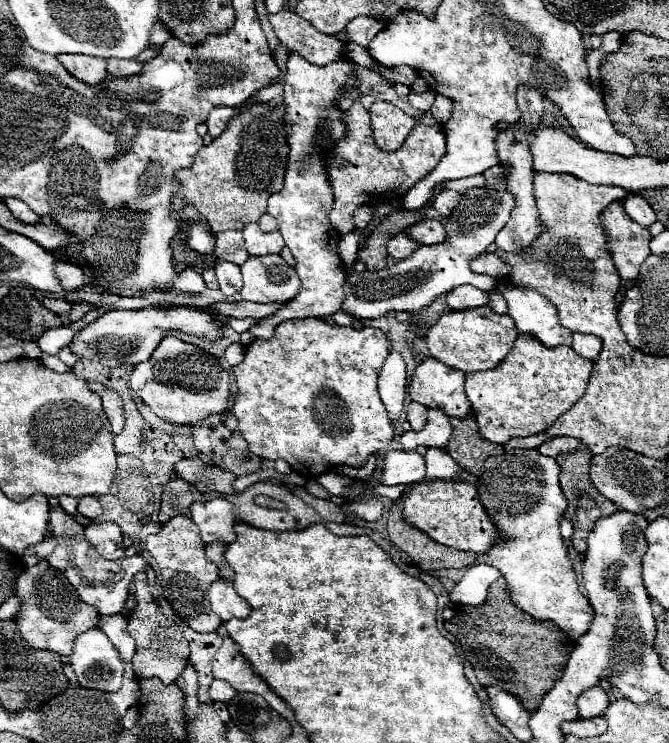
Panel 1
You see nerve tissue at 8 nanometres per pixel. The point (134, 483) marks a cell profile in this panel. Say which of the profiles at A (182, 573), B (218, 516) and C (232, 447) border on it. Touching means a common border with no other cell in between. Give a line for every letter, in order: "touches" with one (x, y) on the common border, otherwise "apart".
A: touches (154, 532)
B: apart
C: apart

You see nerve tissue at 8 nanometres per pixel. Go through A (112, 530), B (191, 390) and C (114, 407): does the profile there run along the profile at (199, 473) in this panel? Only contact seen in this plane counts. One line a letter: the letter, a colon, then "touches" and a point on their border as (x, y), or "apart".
A: apart
B: apart
C: apart

